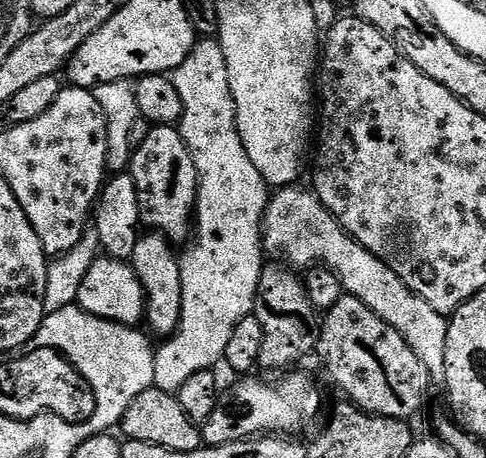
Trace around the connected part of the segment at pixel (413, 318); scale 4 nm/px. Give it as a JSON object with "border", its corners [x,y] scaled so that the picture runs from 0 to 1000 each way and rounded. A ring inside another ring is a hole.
{"border":[[[591,406],[558,426],[539,487],[545,548],[566,550],[572,559],[588,557],[586,574],[613,590],[636,590],[648,579],[685,590],[718,644],[741,651],[741,659],[749,659],[765,686],[798,703],[798,712],[807,712],[807,721],[815,721],[823,738],[848,755],[848,773],[856,773],[856,782],[872,790],[872,808],[881,808],[887,845],[916,849],[920,799],[914,779],[922,766],[926,718],[920,692],[889,677],[889,668],[881,668],[881,659],[848,635],[792,572],[728,522],[704,496],[704,483],[693,480],[654,439],[644,417],[619,419],[617,413],[613,406]]]}

